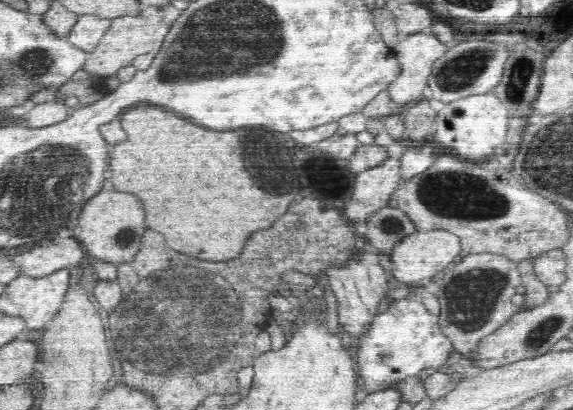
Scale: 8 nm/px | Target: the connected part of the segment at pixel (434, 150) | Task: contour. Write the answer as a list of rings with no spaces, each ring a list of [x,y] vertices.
[[[412,142],[405,144],[404,151],[399,155],[400,175],[403,180],[420,175],[431,165],[434,165],[436,158],[441,154],[440,148],[435,143]]]

